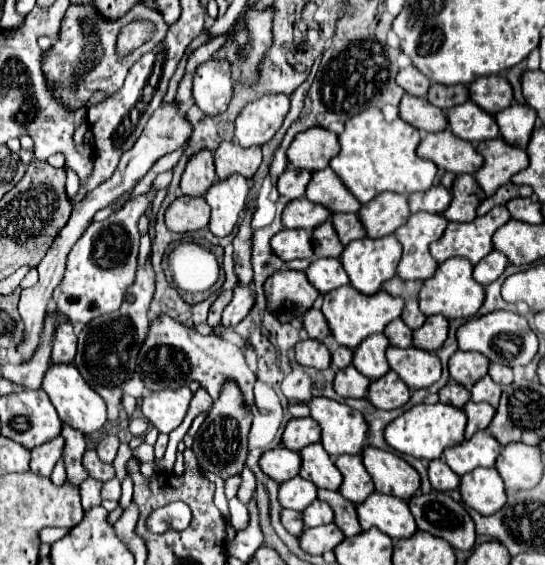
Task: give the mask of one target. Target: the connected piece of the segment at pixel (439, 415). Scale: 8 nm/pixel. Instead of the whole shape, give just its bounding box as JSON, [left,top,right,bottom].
[384,404,466,460]

